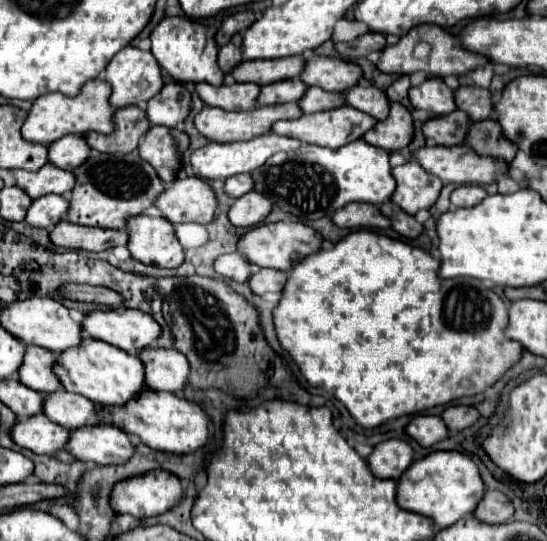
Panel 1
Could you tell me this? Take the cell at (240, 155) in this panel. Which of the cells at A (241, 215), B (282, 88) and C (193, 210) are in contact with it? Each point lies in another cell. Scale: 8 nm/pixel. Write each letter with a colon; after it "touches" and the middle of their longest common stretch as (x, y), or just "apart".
A: apart
B: apart
C: touches (199, 177)

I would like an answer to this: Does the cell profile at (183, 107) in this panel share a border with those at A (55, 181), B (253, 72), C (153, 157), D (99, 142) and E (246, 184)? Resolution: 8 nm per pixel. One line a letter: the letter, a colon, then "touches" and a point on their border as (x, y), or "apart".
A: apart
B: apart
C: touches (161, 125)
D: touches (147, 116)
E: apart

